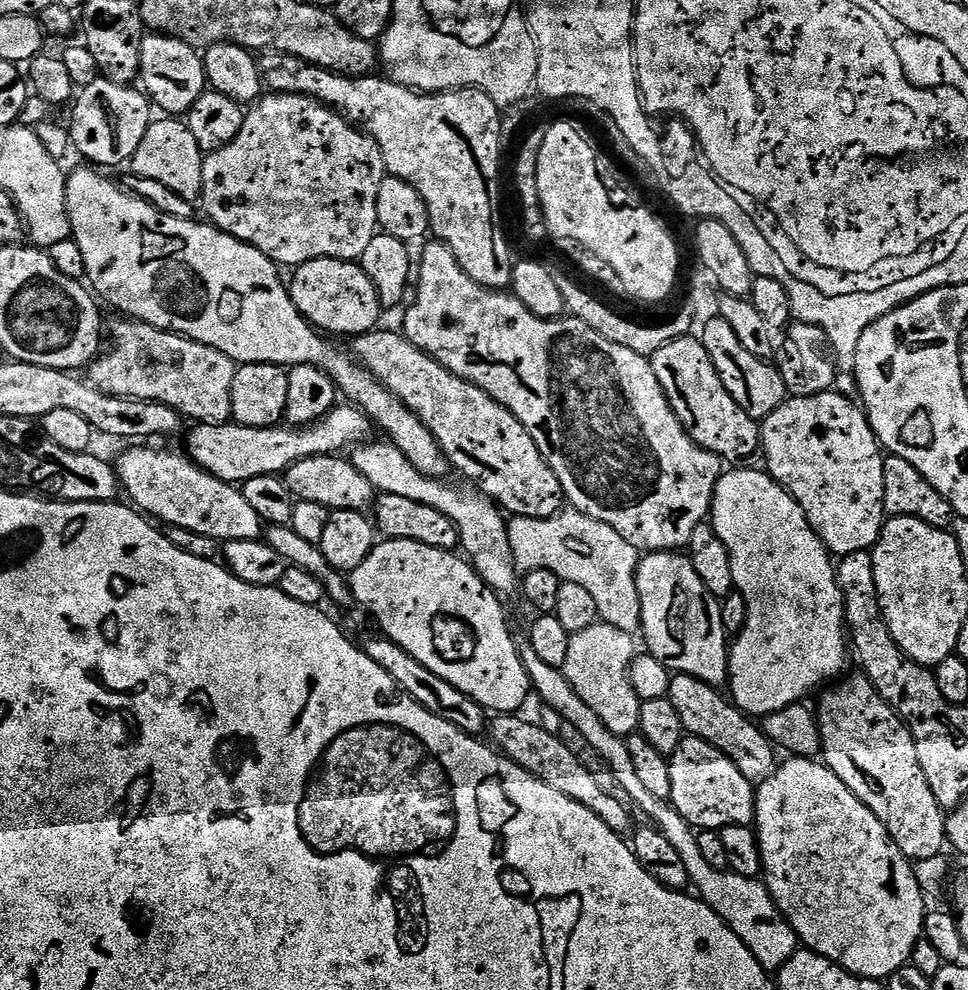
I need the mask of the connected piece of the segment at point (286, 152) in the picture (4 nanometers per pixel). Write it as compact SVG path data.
M264 94L256 102L260 105L260 108L254 104L251 105L256 109L256 112L253 112L250 108L247 109L247 113L256 116L256 120L244 120L248 123L248 128L241 126L237 136L228 142L232 145L232 148L228 146L228 152L223 152L221 148L218 149L220 156L215 156L213 152L210 152L203 157L203 161L208 164L208 168L202 166L202 182L208 180L208 204L203 208L207 219L215 224L217 228L221 228L222 231L229 232L234 238L262 250L262 254L266 254L278 266L285 266L284 264L299 266L318 258L359 261L360 256L366 250L366 246L370 246L370 242L378 234L376 190L382 176L381 173L376 173L378 160L374 155L373 141L365 133L364 137L358 129L351 128L338 113L331 112L331 110L336 110L329 107L327 103L315 98L300 95Z

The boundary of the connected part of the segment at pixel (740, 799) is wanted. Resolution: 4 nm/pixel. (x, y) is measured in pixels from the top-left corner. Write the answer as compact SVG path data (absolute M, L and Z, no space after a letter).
M691 734L685 735L678 750L672 753L668 769L672 787L671 803L685 825L693 824L696 830L727 830L736 825L751 825L756 819L756 793L753 781L738 770L738 766L724 752L718 751L710 742Z

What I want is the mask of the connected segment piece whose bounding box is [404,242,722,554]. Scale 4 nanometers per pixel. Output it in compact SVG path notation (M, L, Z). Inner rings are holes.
M431 242L423 245L424 253L421 254L420 260L418 256L418 276L420 272L420 281L415 281L414 292L416 288L416 301L412 305L407 305L408 313L404 316L404 332L409 336L411 343L421 351L427 353L444 368L448 368L453 376L460 376L464 380L469 380L472 384L477 384L488 393L492 399L503 404L509 412L512 412L518 418L518 422L522 422L522 426L534 438L534 442L538 446L538 450L544 453L544 458L554 470L554 474L560 483L560 490L565 501L568 500L575 511L594 518L598 522L606 522L606 526L610 526L614 530L618 530L618 534L622 534L622 538L626 538L626 542L630 542L630 546L634 546L641 553L650 552L671 552L673 550L684 550L692 543L692 535L696 533L696 529L701 527L709 519L712 510L712 498L716 494L716 484L722 475L721 457L714 455L712 452L706 452L699 448L689 436L684 440L680 440L680 444L676 444L676 440L672 440L672 444L668 444L668 440L660 440L660 436L648 436L648 432L644 432L644 428L648 428L648 424L644 424L644 420L640 420L640 408L636 408L636 404L640 404L640 392L632 392L632 388L628 388L628 376L632 376L632 368L620 368L620 364L616 364L616 360L612 360L612 347L614 342L606 342L606 338L600 336L600 348L604 348L604 356L610 356L610 372L600 374L598 380L594 380L594 384L574 402L570 402L570 430L566 430L566 438L560 440L560 431L562 424L548 424L548 416L552 416L552 412L548 412L548 404L552 404L552 400L548 400L548 320L535 316L524 303L515 295L505 294L500 290L483 288L478 282L474 282L460 268L460 263L456 260L451 248L443 242ZM548 440L560 440L558 444L552 446L548 444Z

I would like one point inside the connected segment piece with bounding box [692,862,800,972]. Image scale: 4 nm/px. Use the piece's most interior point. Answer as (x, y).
(746, 905)

